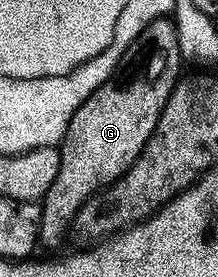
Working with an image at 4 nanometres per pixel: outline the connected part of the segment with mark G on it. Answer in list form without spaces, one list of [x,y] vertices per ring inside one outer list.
[[[162,17],[151,21],[135,37],[135,41],[125,51],[121,59],[121,66],[109,82],[104,83],[71,117],[69,128],[64,139],[59,144],[61,164],[55,181],[47,189],[44,198],[40,200],[43,221],[41,222],[41,243],[44,246],[57,247],[70,234],[72,221],[79,213],[79,209],[92,195],[105,190],[127,169],[131,169],[138,157],[143,153],[147,141],[155,133],[157,122],[161,120],[163,109],[169,100],[169,94],[182,78],[183,58],[180,53],[179,41],[176,35],[176,25],[169,17]]]

